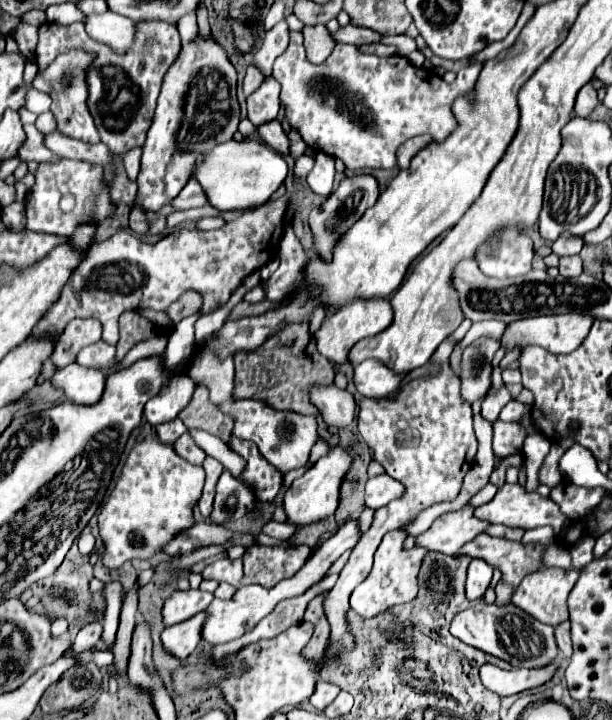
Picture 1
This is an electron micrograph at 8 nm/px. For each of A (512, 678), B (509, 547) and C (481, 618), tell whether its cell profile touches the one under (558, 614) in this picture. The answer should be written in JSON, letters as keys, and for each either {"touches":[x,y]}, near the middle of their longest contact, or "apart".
{"A":"apart","B":{"touches":[527,575]},"C":{"touches":[536,618]}}

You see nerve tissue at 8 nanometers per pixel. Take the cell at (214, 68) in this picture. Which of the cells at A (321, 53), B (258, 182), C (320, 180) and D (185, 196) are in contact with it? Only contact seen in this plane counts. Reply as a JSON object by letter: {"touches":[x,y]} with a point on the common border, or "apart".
{"A":"apart","B":{"touches":[207,153]},"C":"apart","D":{"touches":[181,189]}}

